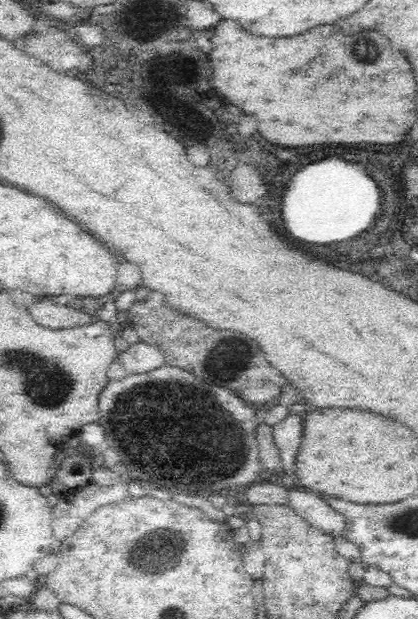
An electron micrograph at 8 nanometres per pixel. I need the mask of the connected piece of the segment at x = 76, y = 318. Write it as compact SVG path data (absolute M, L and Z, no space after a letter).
M41 300L29 305L33 320L41 326L53 330L68 329L72 326L87 325L94 321L94 315L83 310L76 310L67 305L59 306L53 300Z

